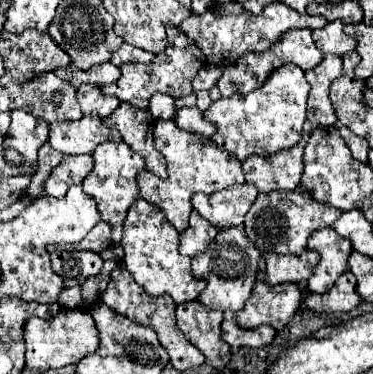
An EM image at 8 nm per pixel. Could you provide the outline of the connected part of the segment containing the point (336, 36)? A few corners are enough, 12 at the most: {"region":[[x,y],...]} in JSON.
{"region":[[339,21],[315,29],[323,53],[343,57],[357,47]]}

